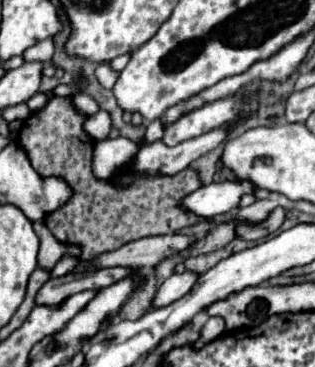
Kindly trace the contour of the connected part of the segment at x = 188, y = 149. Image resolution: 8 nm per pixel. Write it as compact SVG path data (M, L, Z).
M227 126L227 130L211 130L207 134L201 134L199 138L191 138L173 148L165 146L163 142L153 142L149 146L141 146L137 156L133 158L131 170L149 172L149 174L157 174L157 172L177 174L183 168L187 168L193 160L211 152L223 140L227 140L227 134L231 128L233 126Z

